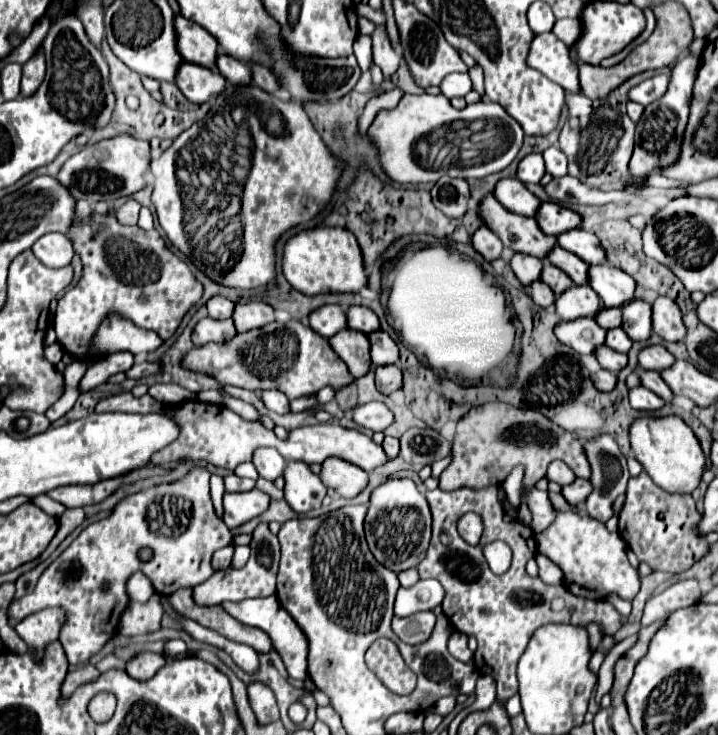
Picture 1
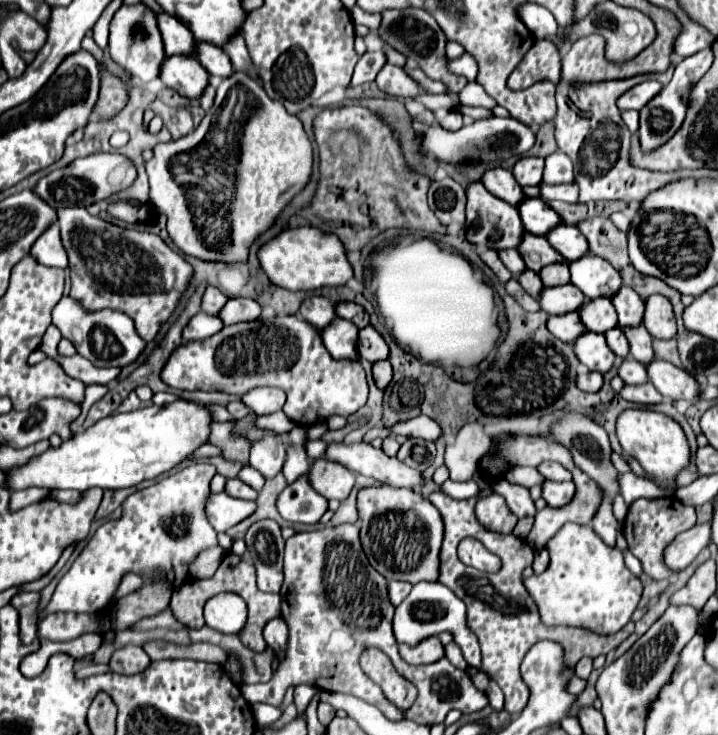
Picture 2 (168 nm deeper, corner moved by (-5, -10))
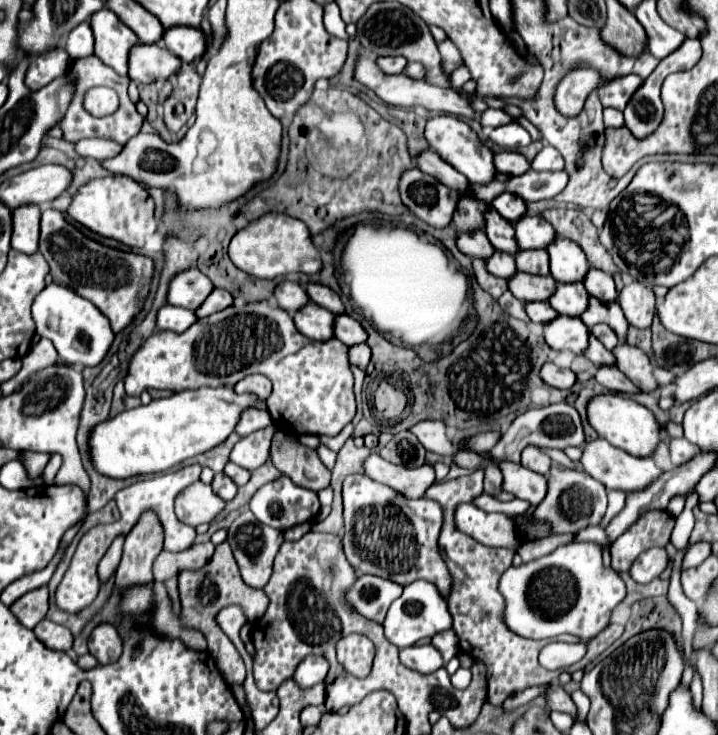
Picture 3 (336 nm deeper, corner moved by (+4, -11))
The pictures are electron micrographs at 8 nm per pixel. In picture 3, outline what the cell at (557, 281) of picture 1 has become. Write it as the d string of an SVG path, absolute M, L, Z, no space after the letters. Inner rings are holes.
M541 249L521 251L515 257L515 263L517 263L517 271L529 273L529 275L549 275L547 251L541 251Z

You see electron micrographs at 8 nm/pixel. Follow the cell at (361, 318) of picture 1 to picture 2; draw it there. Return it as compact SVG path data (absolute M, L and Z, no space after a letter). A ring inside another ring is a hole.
M338 302L338 304L336 304L336 314L338 314L340 318L344 318L344 320L354 322L358 328L370 324L366 310L364 310L360 304L354 304L354 302Z

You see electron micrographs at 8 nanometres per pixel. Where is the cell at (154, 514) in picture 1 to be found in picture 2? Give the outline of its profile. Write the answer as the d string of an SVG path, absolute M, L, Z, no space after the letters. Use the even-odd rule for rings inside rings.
M198 462L130 494L122 504L122 518L102 524L72 568L62 576L46 612L104 612L126 572L154 574L162 568L172 586L186 582L190 578L186 566L202 550L218 544L216 530L204 518L204 498L210 494L214 474L216 468L212 464Z

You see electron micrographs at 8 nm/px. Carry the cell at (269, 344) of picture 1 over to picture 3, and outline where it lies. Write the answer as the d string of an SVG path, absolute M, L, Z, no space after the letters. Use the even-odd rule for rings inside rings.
M265 301L247 303L245 307L235 307L235 305L227 307L225 311L199 319L193 327L189 327L183 333L157 331L133 355L129 373L125 377L125 391L127 395L139 397L149 387L167 389L167 391L183 391L183 389L199 389L199 387L233 387L239 379L255 373L269 377L273 383L273 393L267 401L267 409L277 429L283 433L337 435L355 417L357 401L353 393L353 373L347 363L347 345L339 343L339 339L329 339L325 343L307 339L297 331L293 317L287 311L271 309Z

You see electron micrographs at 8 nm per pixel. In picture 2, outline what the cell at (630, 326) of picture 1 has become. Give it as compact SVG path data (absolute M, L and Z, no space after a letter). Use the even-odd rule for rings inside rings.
M622 286L612 296L612 304L618 312L618 322L622 326L638 326L642 322L644 300L630 286Z

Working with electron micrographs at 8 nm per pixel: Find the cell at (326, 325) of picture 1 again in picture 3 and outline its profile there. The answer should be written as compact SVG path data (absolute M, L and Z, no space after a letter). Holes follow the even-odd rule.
M283 281L277 289L275 289L275 297L279 301L279 307L285 309L287 313L295 313L295 311L301 311L307 303L309 303L309 295L307 291L299 285L299 283L293 283L293 281Z

